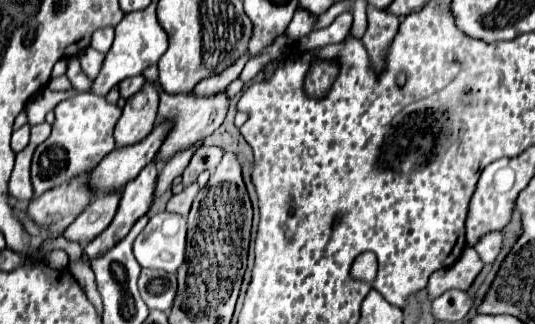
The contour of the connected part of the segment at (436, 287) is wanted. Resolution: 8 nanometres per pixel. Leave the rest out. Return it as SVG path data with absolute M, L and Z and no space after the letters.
M466 248L464 254L450 266L450 268L442 268L436 270L426 286L428 292L428 300L434 300L436 296L444 294L446 290L458 288L458 290L468 290L470 284L474 282L476 274L482 270L482 260L478 258L474 248Z

